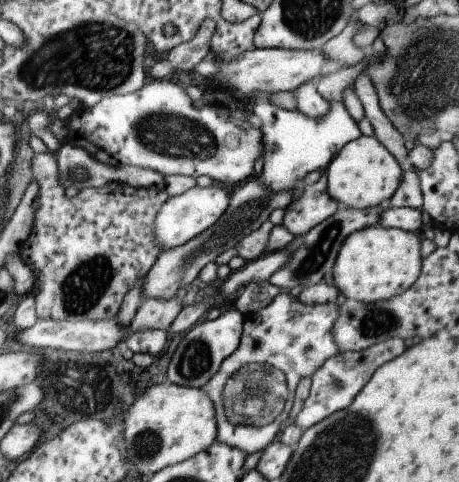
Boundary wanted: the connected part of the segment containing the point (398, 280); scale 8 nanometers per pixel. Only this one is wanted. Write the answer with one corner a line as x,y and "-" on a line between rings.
380,224
356,230
346,238
333,266
333,285
347,299
356,302
390,300
406,292
422,272
423,256
420,233
398,228
384,228

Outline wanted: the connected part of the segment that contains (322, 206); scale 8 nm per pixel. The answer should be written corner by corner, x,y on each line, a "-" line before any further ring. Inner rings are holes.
326,172
321,175
314,184
304,185
304,192
285,208
281,226
296,237
308,234
311,228
332,216
340,207
328,194

